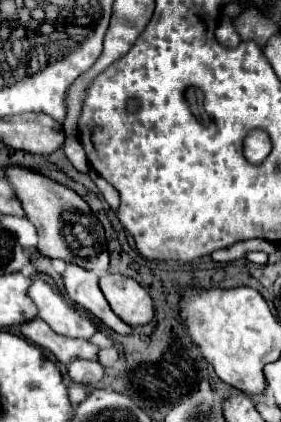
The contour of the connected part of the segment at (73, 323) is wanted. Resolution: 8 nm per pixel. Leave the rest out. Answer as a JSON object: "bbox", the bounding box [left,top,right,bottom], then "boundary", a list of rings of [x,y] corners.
{"bbox":[29,280,95,338],"boundary":[[[33,280],[29,290],[29,298],[37,306],[39,316],[57,332],[71,338],[89,338],[95,332],[93,322],[87,316],[81,316],[61,292],[53,290],[45,280]]]}

